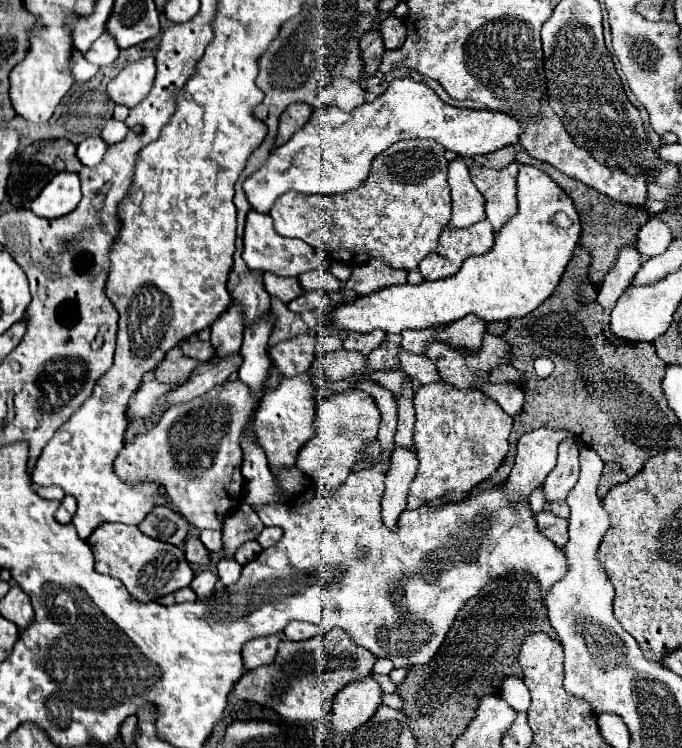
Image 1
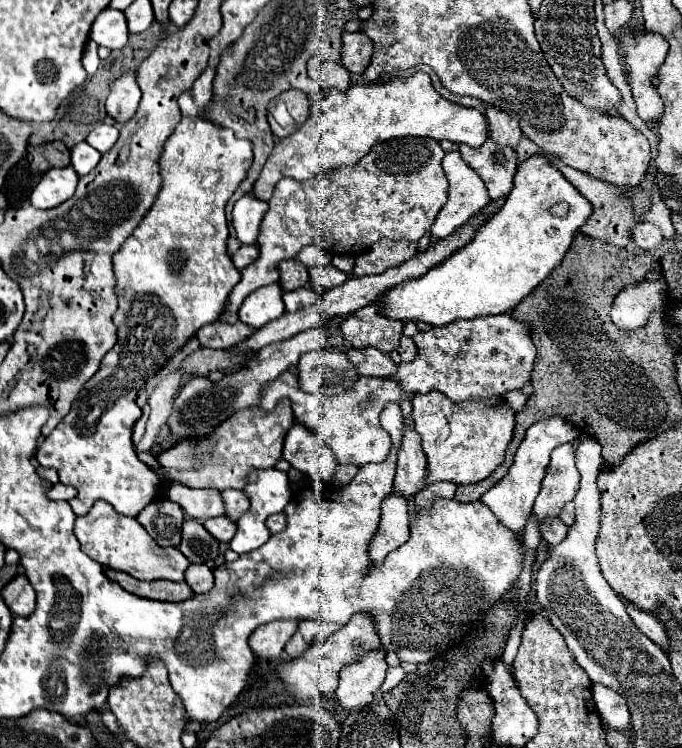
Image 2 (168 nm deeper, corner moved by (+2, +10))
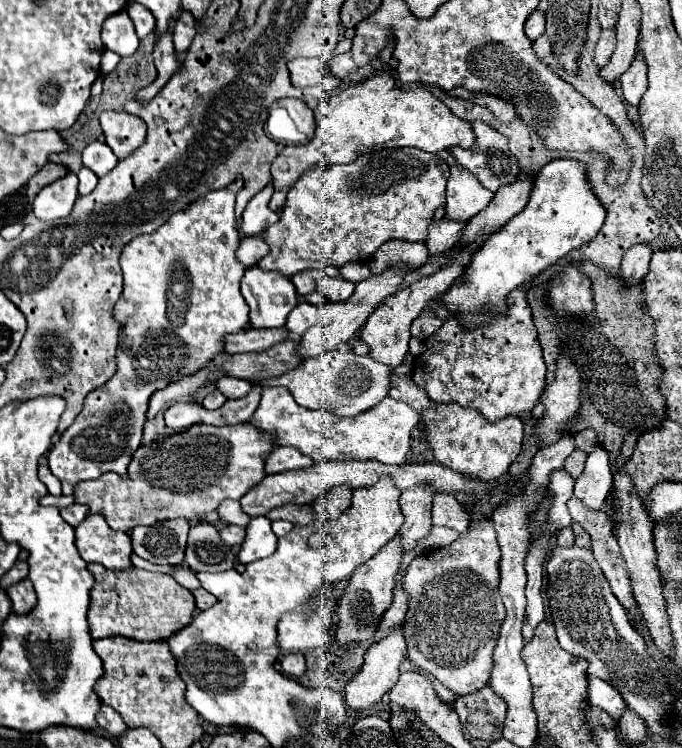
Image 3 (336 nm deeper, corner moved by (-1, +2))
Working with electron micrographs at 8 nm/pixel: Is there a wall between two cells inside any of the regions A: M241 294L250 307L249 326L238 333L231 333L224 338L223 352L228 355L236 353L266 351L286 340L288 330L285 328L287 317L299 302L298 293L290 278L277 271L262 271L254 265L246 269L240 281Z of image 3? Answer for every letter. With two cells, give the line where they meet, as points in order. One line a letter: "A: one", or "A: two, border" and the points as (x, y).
A: two, border (249, 326), (254, 328), (284, 327)

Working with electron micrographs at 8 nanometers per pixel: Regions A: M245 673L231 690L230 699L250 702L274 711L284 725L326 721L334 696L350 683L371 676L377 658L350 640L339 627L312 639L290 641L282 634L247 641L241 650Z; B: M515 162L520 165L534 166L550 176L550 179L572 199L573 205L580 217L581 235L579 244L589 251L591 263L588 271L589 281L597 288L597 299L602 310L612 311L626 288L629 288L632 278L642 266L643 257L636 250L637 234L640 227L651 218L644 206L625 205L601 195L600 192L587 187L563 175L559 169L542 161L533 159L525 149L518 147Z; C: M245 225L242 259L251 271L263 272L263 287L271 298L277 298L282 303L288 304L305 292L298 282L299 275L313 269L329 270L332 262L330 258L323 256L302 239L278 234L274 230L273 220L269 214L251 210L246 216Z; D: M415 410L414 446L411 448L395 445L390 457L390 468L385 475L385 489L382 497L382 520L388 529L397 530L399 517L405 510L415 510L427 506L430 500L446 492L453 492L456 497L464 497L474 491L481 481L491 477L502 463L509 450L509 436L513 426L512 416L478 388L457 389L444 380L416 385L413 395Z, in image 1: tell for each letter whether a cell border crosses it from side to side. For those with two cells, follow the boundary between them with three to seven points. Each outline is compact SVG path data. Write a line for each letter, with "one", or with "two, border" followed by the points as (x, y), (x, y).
A: two, border (282, 638), (277, 644), (276, 652), (271, 662), (245, 671)
B: two, border (635, 248), (633, 246), (625, 246), (619, 252), (617, 261), (605, 274), (598, 288)
C: two, border (263, 273), (268, 271), (279, 276), (295, 276), (297, 278)
D: two, border (414, 445), (418, 464), (415, 475), (409, 483), (405, 509)

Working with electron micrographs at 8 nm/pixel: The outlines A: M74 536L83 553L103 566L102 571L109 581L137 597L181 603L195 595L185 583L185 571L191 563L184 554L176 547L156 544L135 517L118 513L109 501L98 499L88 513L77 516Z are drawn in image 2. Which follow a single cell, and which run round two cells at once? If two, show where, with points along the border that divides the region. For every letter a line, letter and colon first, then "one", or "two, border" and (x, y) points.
A: two, border (103, 566), (123, 571), (140, 580), (167, 579), (184, 581)

